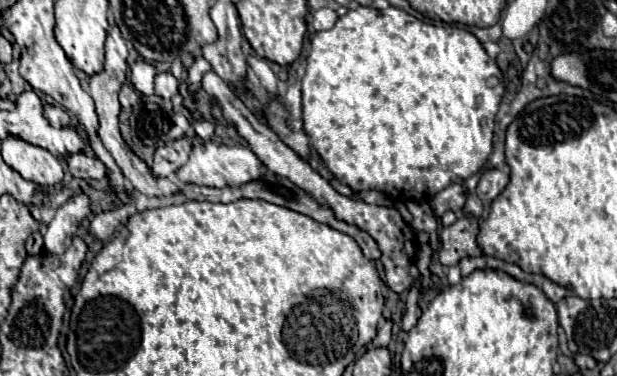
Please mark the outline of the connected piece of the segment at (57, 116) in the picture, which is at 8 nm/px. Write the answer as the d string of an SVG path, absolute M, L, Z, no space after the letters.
M45 105L45 115L47 115L47 119L49 119L49 123L53 125L53 127L71 127L71 117L67 115L67 111L65 109L61 109L61 107L53 107L53 105Z

